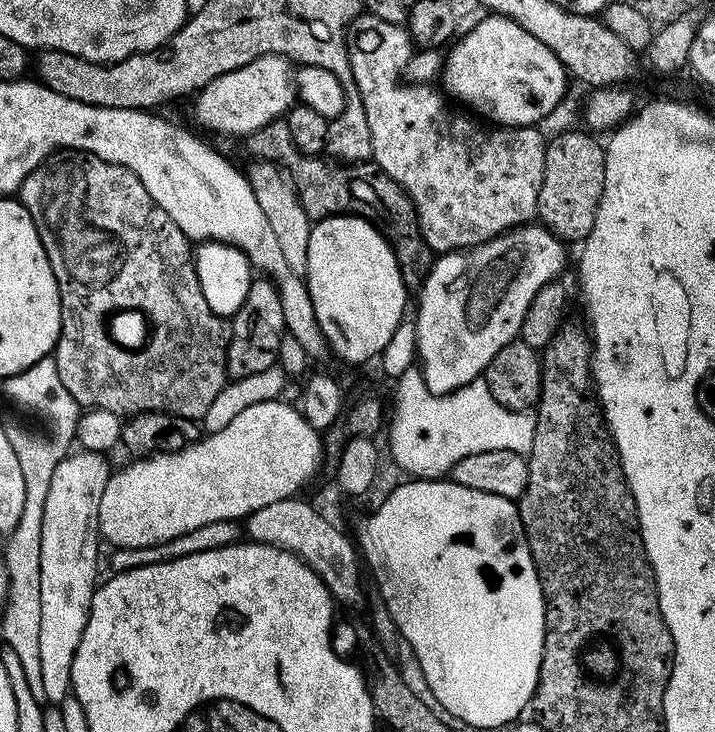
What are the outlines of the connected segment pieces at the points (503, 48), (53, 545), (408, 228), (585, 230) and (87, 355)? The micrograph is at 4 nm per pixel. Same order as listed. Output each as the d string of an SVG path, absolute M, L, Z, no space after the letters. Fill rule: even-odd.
M484 14L460 38L447 49L449 52L442 60L443 91L448 91L453 101L461 100L465 104L461 105L477 117L496 126L527 128L539 125L539 120L546 119L563 102L570 81L568 69L550 46L522 30L518 22L505 16Z
M77 451L71 453L58 464L50 478L50 487L46 494L42 510L41 527L41 585L40 594L40 663L45 699L59 704L71 693L72 668L74 654L81 641L82 630L89 618L89 608L98 584L98 542L100 543L98 506L101 505L102 493L112 473L108 458L100 452Z
M284 118L273 120L264 128L259 128L258 131L247 137L246 144L248 144L249 150L253 152L253 157L271 160L273 164L283 169L287 179L296 188L298 198L302 202L309 220L315 222L324 220L327 216L345 215L361 216L364 220L372 221L388 237L396 255L400 272L404 275L405 285L412 290L419 289L424 282L424 276L432 266L434 253L422 238L418 214L416 213L416 208L412 205L412 199L404 193L402 186L398 186L398 182L394 182L394 178L390 178L390 174L383 172L374 162L343 164L320 156L304 155L294 146L294 138L290 138L288 122Z
M579 131L564 132L547 141L546 166L536 207L544 227L565 242L583 242L590 234L604 189L605 149L595 135Z
M57 150L47 156L41 164L19 186L18 199L34 220L34 226L40 235L42 246L49 256L50 266L53 267L54 278L57 280L61 300L61 330L56 347L52 351L52 357L58 366L58 376L62 386L66 387L70 396L81 407L99 407L110 410L119 416L136 415L146 411L166 411L183 414L187 420L199 421L214 406L214 398L218 398L225 391L226 369L228 367L228 338L229 325L225 317L214 314L210 310L210 302L206 302L206 294L202 294L202 286L198 282L194 248L187 236L178 230L178 226L170 217L159 208L146 194L146 186L138 182L138 178L130 170L126 170L121 164L111 164L102 158L98 158L89 152L73 152L71 150ZM113 310L142 310L149 325L149 338L147 342L137 350L124 349L119 344L112 342L111 335L106 329L106 318L102 312L111 313Z

